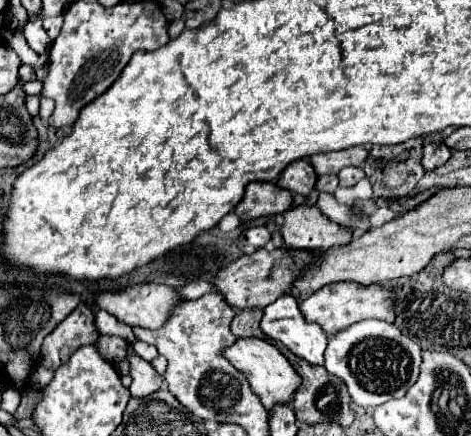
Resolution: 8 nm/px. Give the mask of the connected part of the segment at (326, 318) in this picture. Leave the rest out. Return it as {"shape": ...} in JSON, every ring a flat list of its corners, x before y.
{"shape":[[329,283,327,287,317,289,301,303,301,313,307,321,321,325,321,329,331,337,335,331,359,323,363,319,383,319,395,321,395,313,391,311,391,291,385,291,381,285,355,285,355,283]]}

